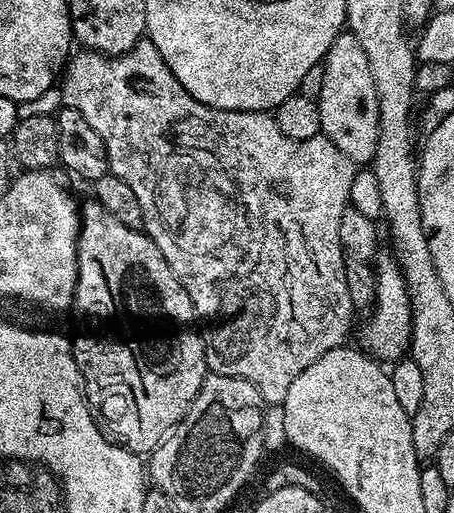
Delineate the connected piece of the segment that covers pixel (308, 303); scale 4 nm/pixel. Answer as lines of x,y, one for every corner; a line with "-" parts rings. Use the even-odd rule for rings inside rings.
140,40
131,50
114,56
96,54
95,51
86,48
80,49
78,52
72,53
67,60
66,66
63,67
61,86
62,82
62,105
69,108
77,108
77,112
81,112
81,116
85,116
85,120
89,120
89,124
97,131
97,136
101,136
101,140
105,140
105,152
107,153
107,164
110,173
121,176
121,180
125,180
125,184
129,184
129,188
133,188
133,192
137,196
137,204
141,204
143,230
151,237
153,244
157,244
157,248
161,248
161,256
165,256
173,276
177,276
177,280
185,288
185,292
195,309
195,317
201,323
203,351
205,352
208,371
221,376
233,376
241,380
249,380
249,384
253,384
253,388
257,388
257,392
263,397
264,403
282,404
285,400
285,392
289,392
289,384
293,384
293,380
297,380
297,376
301,376
301,372
305,372
305,368
309,368
309,364
313,364
313,360
321,360
321,356
325,356
325,352
333,352
340,349
346,343
343,341
346,340
347,333
351,330
353,307
349,300
349,287
345,284
345,264
343,263
345,255
339,229
341,228
341,212
349,209
349,188
353,185
353,176
355,175
357,164
353,160
349,160
349,156
345,156
345,152
341,152
341,148
337,148
337,144
333,144
328,138
320,136
318,138
310,138
304,142
301,140
289,140
289,136
285,136
285,132
281,132
281,128
277,128
274,113
262,110
218,110
193,100
193,96
189,96
189,92
185,92
185,88
181,88
177,76
173,76
169,64
165,64
161,52
157,52
157,48
149,40

